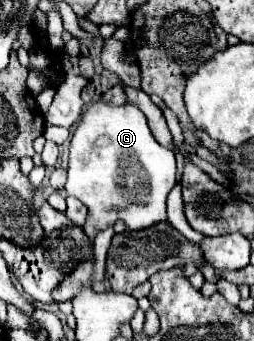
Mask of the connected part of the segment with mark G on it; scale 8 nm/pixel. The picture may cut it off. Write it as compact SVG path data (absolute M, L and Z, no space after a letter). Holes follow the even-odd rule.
M99 99L99 101L91 103L87 107L87 111L83 113L83 117L81 117L73 137L71 137L71 145L69 145L69 175L67 175L65 191L67 191L69 197L79 199L89 211L87 213L87 221L83 225L83 231L89 237L91 247L93 247L95 235L99 231L107 229L109 225L115 225L117 221L123 221L127 225L127 229L131 229L131 231L147 229L147 227L153 227L153 225L157 225L161 221L167 221L165 203L167 203L167 195L169 195L169 191L173 187L175 187L175 153L171 153L169 149L161 147L153 139L145 115L135 105L125 103L123 107L117 107L113 103L107 103L107 101ZM131 161L135 161L135 163L139 163L143 167L143 171L147 173L147 179L145 179L143 171L127 173L127 165L131 165Z

